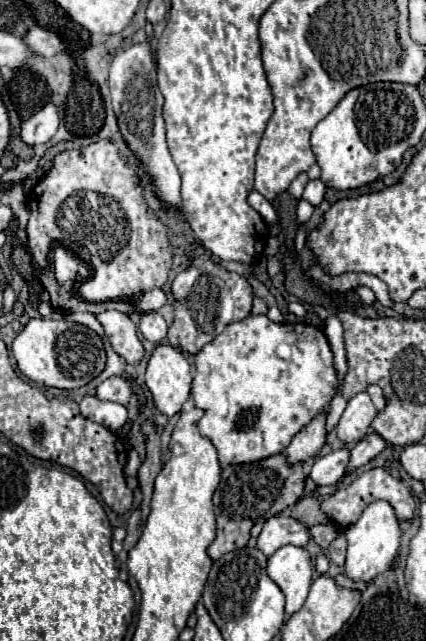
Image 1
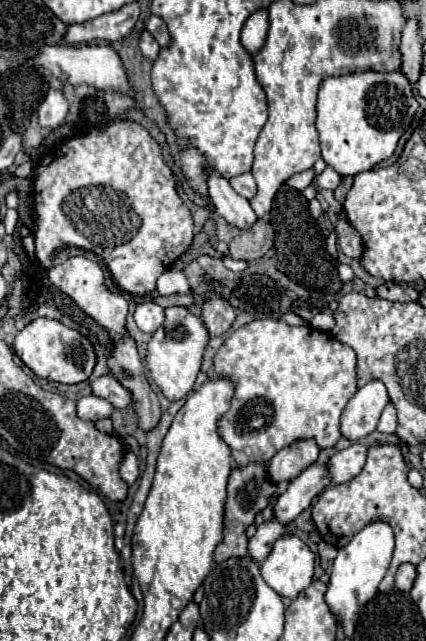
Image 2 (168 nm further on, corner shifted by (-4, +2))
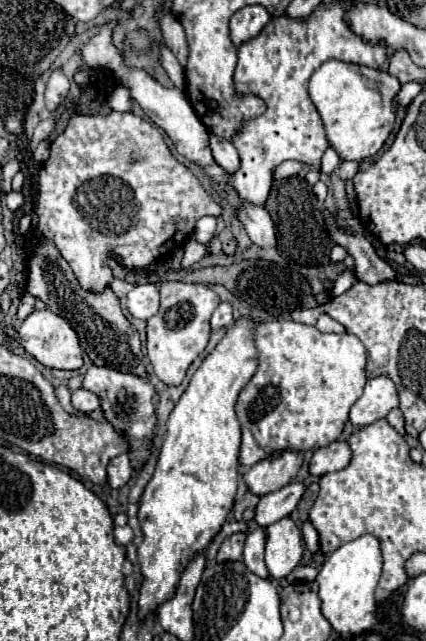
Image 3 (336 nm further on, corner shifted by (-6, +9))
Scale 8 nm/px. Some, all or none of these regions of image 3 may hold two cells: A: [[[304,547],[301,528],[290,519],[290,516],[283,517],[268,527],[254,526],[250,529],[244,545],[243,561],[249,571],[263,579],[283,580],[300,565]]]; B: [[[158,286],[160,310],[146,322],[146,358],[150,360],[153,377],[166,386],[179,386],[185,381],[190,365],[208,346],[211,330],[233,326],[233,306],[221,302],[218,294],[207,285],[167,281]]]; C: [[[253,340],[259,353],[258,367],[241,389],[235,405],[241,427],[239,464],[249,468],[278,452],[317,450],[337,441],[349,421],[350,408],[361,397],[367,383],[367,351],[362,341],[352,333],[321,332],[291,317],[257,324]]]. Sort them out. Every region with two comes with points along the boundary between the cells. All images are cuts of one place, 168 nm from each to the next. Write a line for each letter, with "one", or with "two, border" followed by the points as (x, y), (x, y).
A: two, border (265, 527), (264, 564), (269, 577)
B: two, border (221, 302), (213, 310), (210, 317), (211, 329)
C: one

